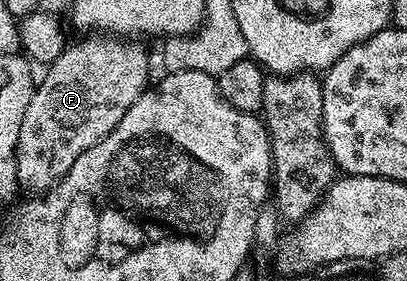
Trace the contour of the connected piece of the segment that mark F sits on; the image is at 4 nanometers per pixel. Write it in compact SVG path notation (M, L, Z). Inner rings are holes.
M87 38L68 45L38 81L24 111L16 143L18 187L43 194L65 176L83 151L115 128L123 114L148 87L149 58L137 44L123 38Z

